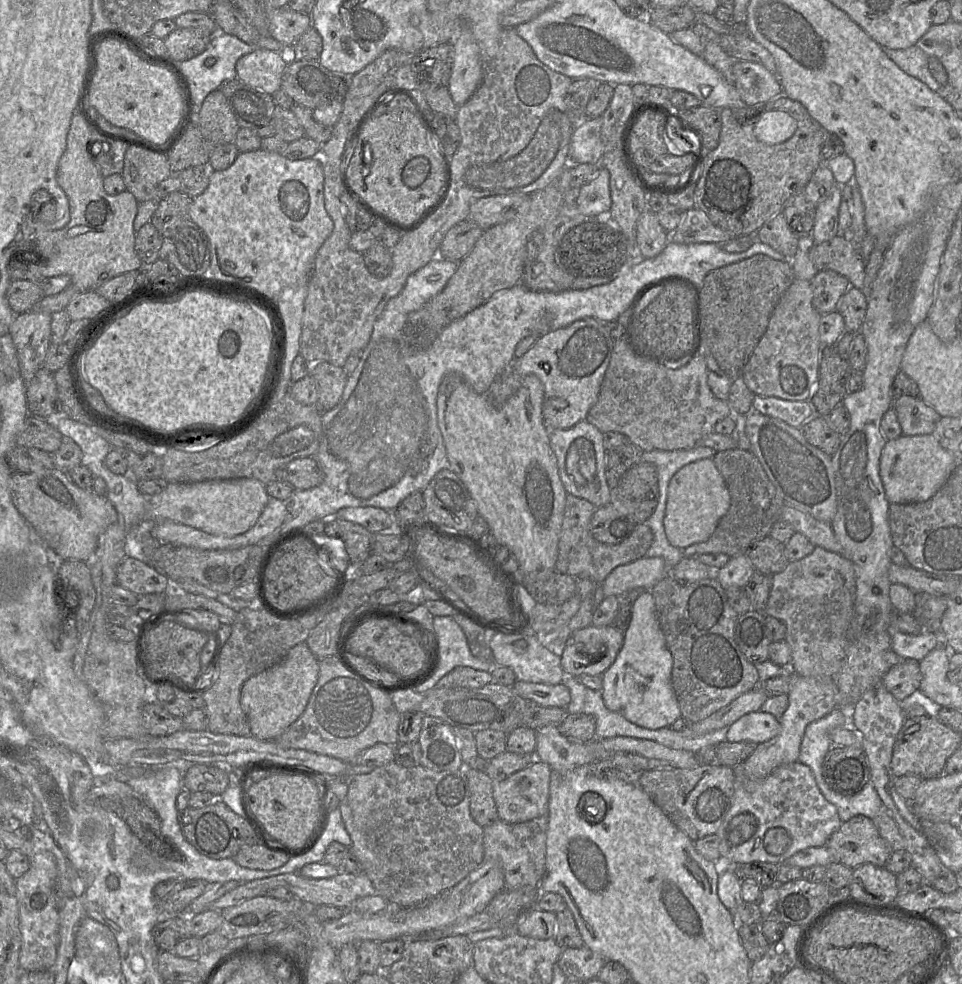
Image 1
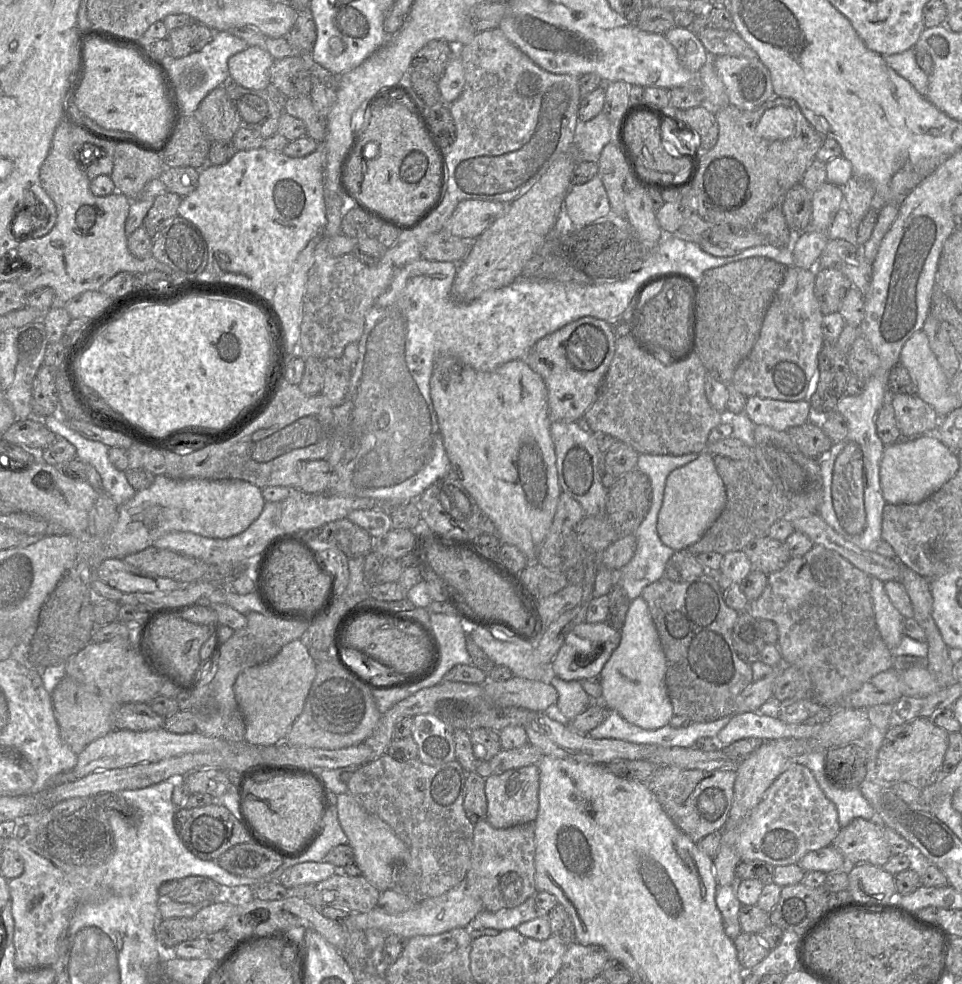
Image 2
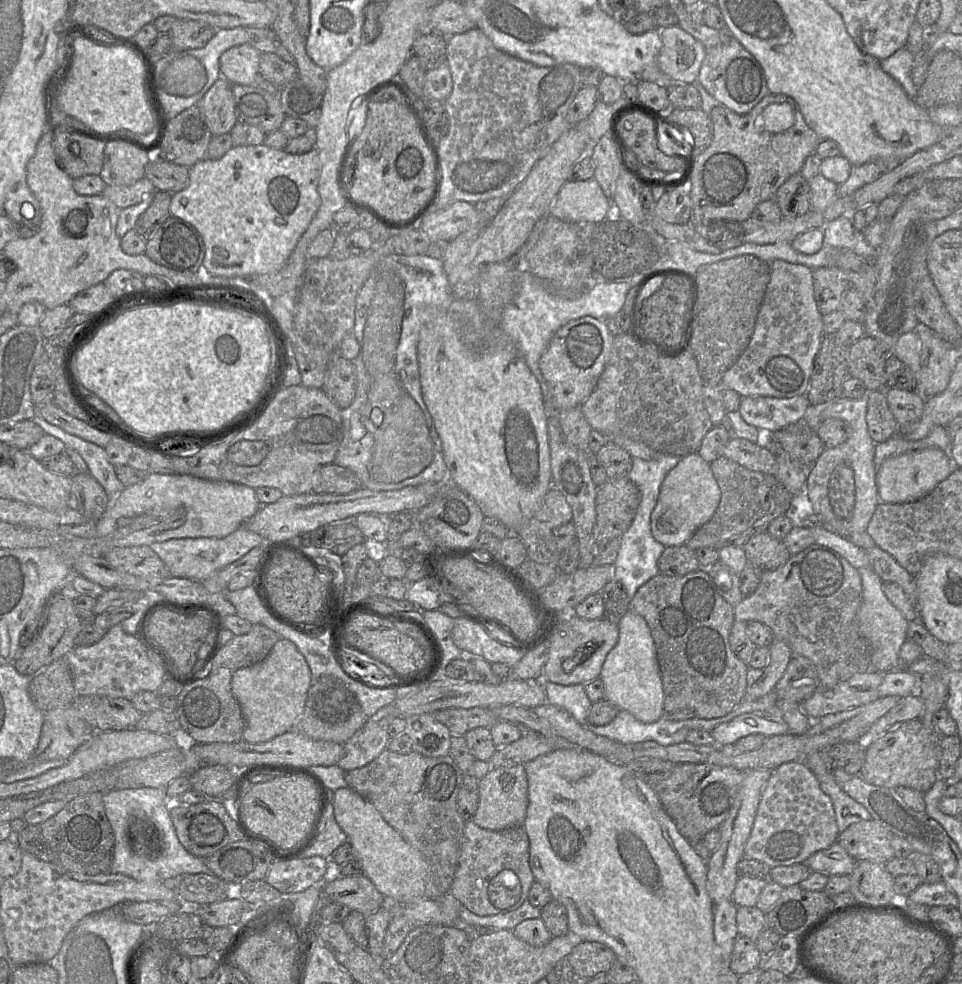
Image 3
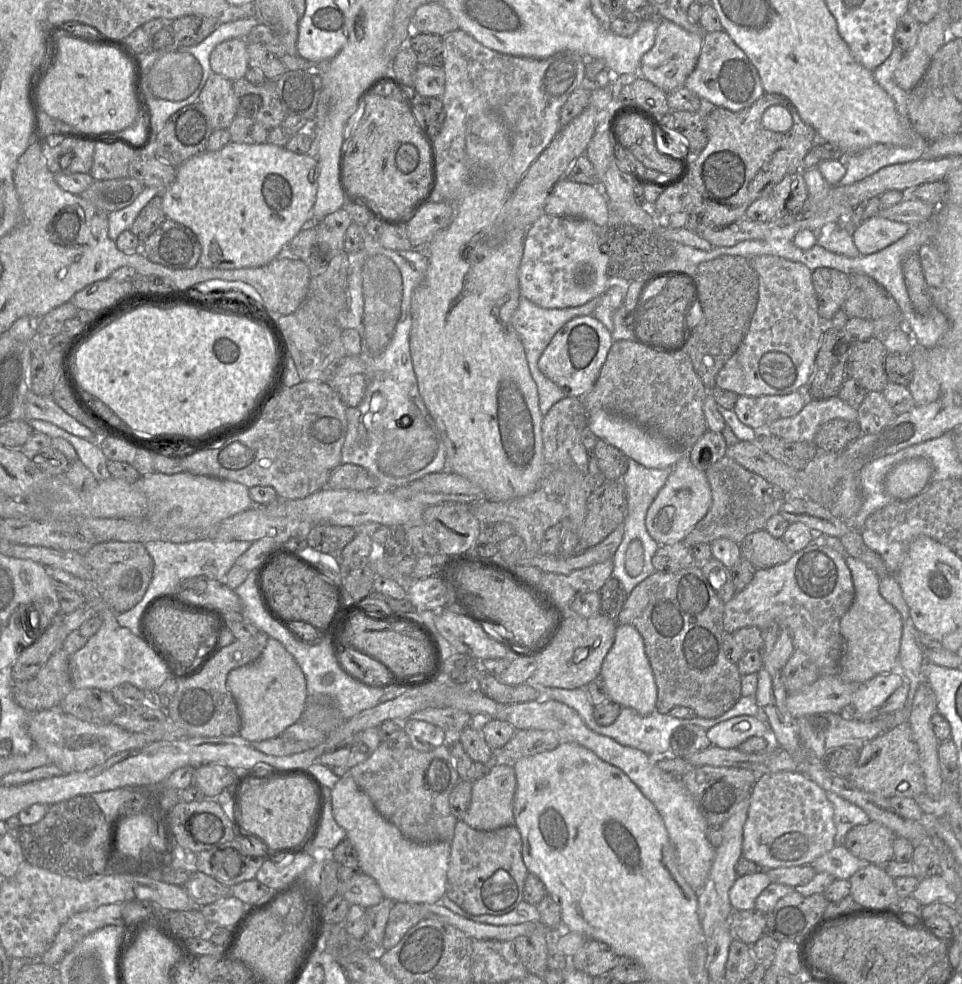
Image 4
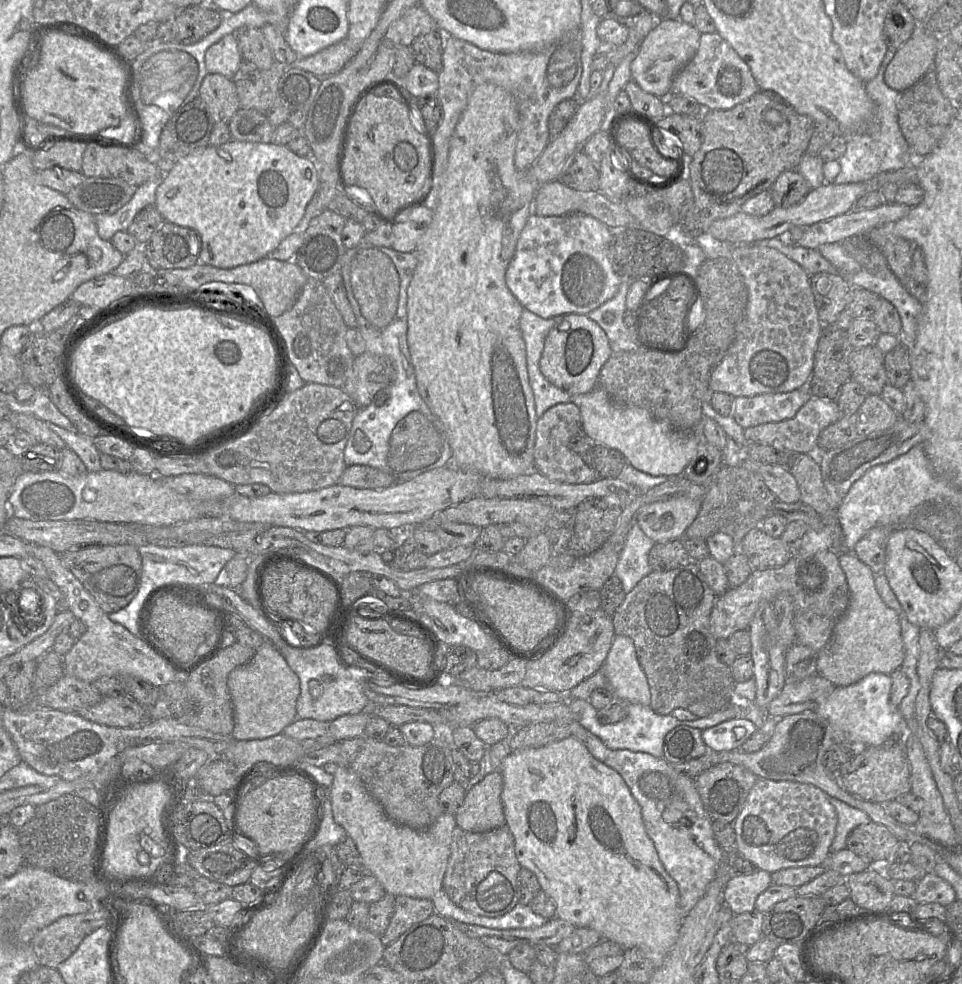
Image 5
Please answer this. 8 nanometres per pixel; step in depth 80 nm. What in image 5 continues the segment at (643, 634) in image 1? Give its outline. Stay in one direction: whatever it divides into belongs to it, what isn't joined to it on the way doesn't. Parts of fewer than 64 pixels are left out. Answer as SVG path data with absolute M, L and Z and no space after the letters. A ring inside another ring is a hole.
M615 635L602 670L617 700L650 706L651 693L647 677L630 637Z

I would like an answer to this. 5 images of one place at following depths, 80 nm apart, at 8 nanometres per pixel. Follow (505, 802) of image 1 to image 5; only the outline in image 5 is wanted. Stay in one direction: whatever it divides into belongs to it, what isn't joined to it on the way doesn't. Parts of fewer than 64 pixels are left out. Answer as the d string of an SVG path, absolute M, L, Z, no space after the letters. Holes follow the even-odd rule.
M496 770L471 787L454 815L456 825L469 832L487 832L505 825L501 801L503 778Z

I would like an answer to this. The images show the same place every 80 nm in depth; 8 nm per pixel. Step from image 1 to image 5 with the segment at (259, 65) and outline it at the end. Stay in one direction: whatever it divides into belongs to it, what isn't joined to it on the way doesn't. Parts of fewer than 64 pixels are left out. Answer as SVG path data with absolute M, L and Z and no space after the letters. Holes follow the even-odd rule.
M233 34L223 36L205 52L205 67L209 74L217 73L234 79L242 60L238 43Z

